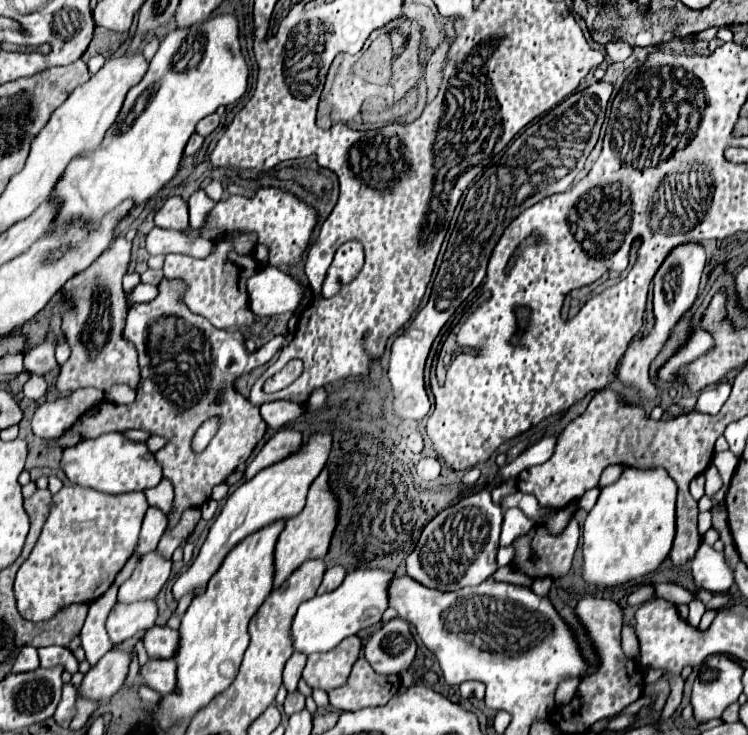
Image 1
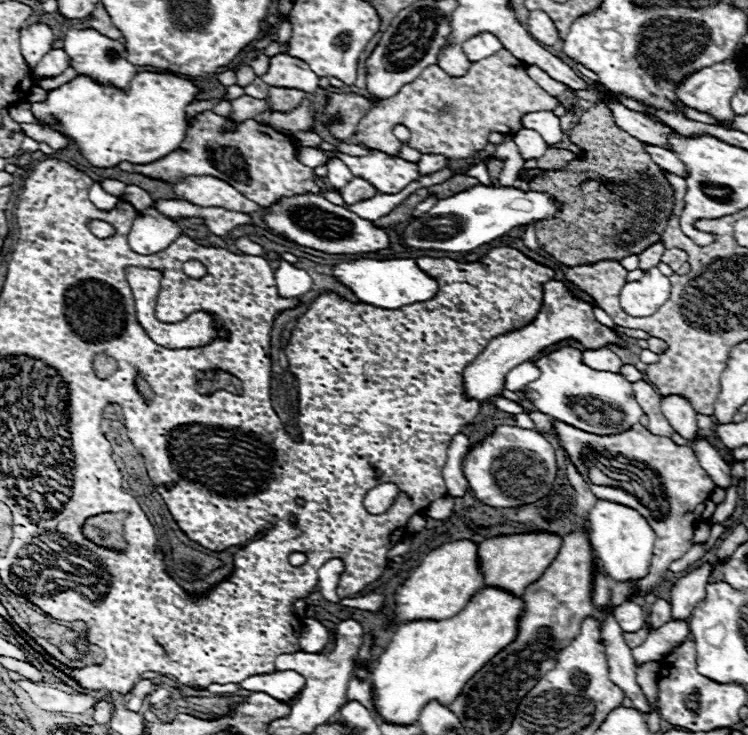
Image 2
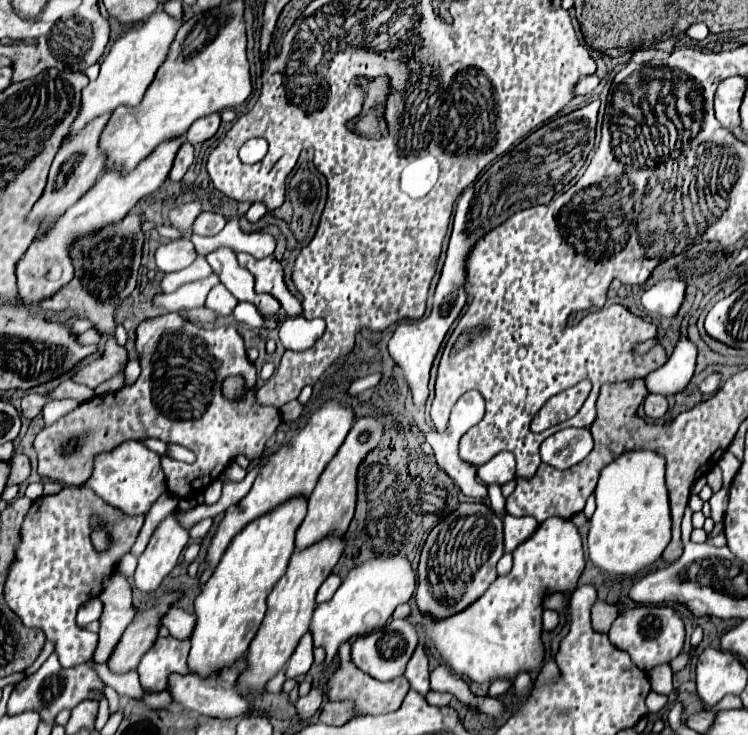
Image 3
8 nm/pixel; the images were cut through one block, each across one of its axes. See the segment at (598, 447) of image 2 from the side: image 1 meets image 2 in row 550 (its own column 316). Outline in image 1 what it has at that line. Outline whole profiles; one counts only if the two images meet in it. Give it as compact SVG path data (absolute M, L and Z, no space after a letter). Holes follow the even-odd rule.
M350 636L330 652L308 656L302 678L308 682L308 686L322 688L326 692L338 688L338 684L346 682L346 676L350 674L350 668L360 654L360 646L360 638Z

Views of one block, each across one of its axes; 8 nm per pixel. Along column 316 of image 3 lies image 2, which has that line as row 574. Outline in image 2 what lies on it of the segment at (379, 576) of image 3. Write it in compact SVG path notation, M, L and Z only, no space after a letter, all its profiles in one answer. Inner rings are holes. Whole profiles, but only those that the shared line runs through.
M598 500L596 506L590 510L590 528L592 528L590 540L604 574L608 574L616 582L638 580L648 574L656 536L648 522L638 512L616 502Z

